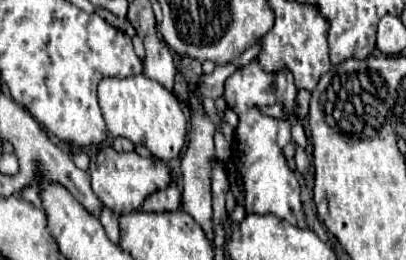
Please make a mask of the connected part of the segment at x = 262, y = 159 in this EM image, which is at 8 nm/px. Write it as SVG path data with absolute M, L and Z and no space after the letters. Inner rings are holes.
M253 60L247 68L237 70L233 76L229 76L225 83L225 95L228 106L235 110L239 116L237 126L237 162L239 170L243 174L245 184L245 212L247 214L275 214L277 218L295 224L305 226L305 214L301 208L301 190L299 182L293 174L293 170L287 166L283 158L283 146L291 142L291 124L297 122L293 118L293 106L295 106L295 94L297 88L293 84L293 78L289 72L279 72L277 76L269 76L267 72L261 72L257 60ZM275 98L281 100L289 110L289 120L279 122L271 116L261 114L259 108L275 104Z

